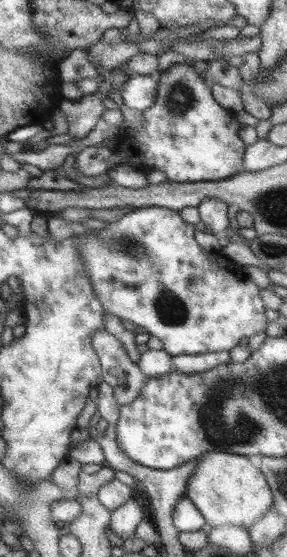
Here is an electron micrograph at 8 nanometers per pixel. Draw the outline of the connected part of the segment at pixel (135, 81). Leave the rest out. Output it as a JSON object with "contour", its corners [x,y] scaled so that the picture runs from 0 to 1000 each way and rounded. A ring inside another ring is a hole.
{"contour":[[[463,133],[422,160],[425,183],[449,196],[498,199],[533,187],[547,169],[544,135]]]}

